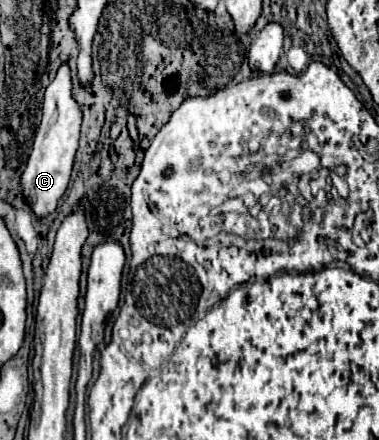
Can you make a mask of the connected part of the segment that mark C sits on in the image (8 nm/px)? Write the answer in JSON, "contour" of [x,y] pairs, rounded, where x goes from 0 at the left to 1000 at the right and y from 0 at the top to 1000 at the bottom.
{"contour":[[[161,148],[150,161],[150,175],[135,184],[135,193],[119,207],[113,270],[108,270],[103,298],[92,307],[92,325],[87,325],[87,343],[77,352],[71,380],[55,398],[61,448],[82,466],[82,480],[98,498],[113,498],[129,484],[140,484],[156,452],[166,448],[166,439],[177,430],[182,398],[193,384],[193,357],[203,343],[208,293],[214,293],[214,252],[187,216],[182,152]]]}

